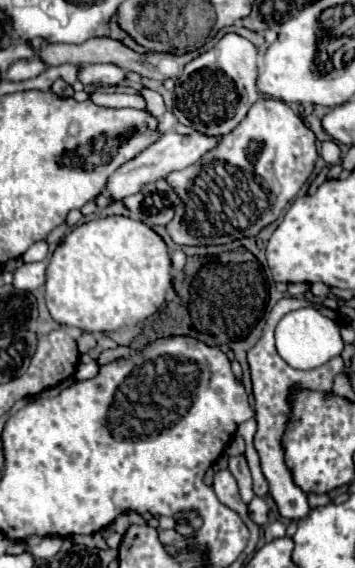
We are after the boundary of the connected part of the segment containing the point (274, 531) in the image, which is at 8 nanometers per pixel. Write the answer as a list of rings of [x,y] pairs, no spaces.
[[[272,522],[272,524],[268,524],[266,526],[266,530],[264,530],[264,538],[270,542],[270,540],[274,540],[274,538],[282,538],[286,534],[286,526],[282,524],[282,522]]]

